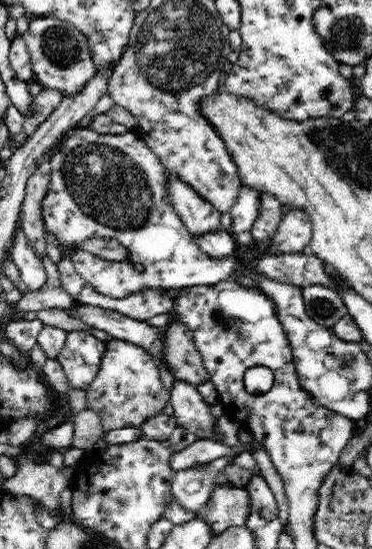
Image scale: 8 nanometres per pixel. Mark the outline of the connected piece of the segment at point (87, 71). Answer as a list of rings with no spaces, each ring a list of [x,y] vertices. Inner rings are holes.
[[[53,16],[30,19],[22,39],[31,55],[31,66],[36,81],[44,88],[55,89],[63,96],[70,96],[83,91],[85,85],[95,77],[97,70],[88,40],[73,24],[53,18]]]

